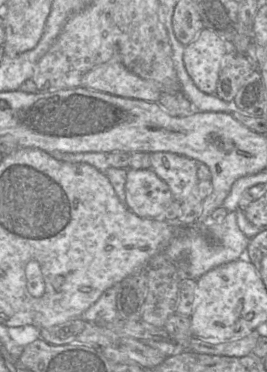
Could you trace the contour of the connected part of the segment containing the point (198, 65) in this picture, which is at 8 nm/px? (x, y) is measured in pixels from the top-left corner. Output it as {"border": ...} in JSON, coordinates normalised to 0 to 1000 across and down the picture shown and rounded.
{"border":[[[760,75],[742,97],[693,124],[685,167],[734,234],[768,253],[805,253],[820,196],[854,118],[798,83]]]}

